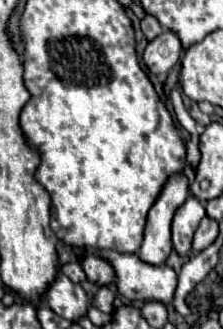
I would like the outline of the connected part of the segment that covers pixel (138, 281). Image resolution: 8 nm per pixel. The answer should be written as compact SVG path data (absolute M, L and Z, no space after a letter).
M87 249L89 253L93 255L105 255L105 259L109 259L109 263L113 263L113 269L117 271L117 291L121 297L127 297L129 301L163 301L163 303L171 303L171 297L173 297L173 291L175 291L175 271L167 265L149 265L149 263L143 263L137 255L123 255L123 253L117 253L117 251L91 251Z

